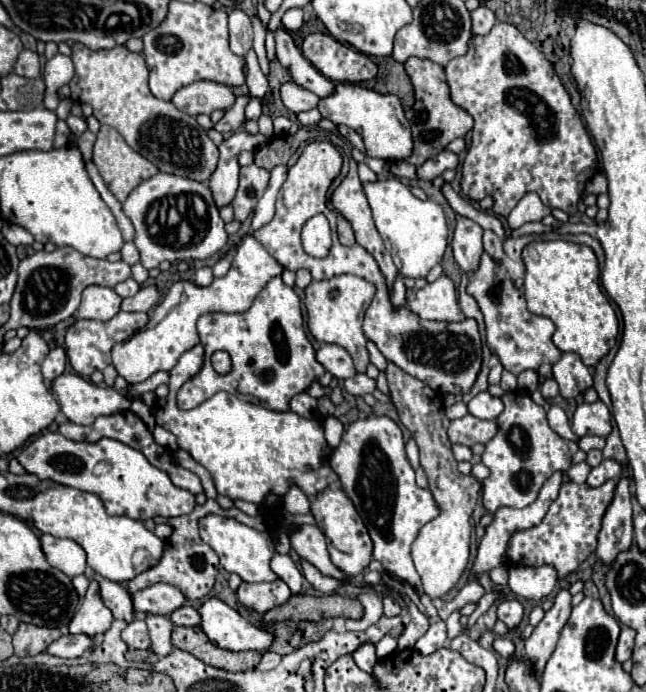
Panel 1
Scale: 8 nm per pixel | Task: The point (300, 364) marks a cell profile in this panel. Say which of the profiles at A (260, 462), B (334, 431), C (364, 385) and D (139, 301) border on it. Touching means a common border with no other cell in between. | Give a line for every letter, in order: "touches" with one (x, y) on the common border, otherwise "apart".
A: touches (191, 378)
B: apart
C: apart
D: apart

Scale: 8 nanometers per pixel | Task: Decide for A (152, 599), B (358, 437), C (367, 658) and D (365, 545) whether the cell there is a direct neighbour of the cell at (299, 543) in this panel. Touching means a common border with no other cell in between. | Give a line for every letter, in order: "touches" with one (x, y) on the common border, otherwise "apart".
A: apart
B: apart
C: apart
D: touches (328, 551)

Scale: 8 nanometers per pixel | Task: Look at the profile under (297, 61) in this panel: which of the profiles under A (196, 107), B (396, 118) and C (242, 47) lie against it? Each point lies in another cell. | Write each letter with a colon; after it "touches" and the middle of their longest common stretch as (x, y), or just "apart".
A: apart
B: touches (330, 93)
C: apart

